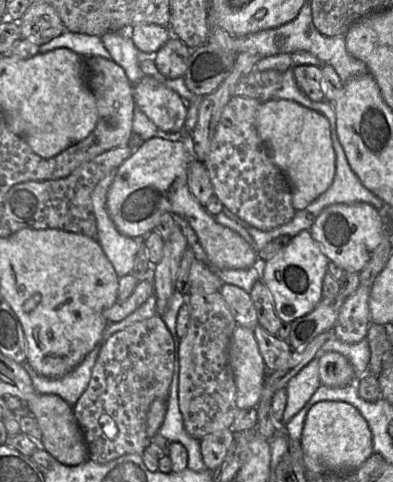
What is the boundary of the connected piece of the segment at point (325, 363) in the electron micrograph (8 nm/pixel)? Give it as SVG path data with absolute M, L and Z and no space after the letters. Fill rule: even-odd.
M327 352L319 360L319 378L322 385L343 387L354 379L354 370L348 359L338 352Z

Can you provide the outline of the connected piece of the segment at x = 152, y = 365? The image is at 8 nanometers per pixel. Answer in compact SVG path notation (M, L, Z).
M162 317L135 322L112 335L101 348L92 370L87 389L73 406L73 412L83 432L89 459L106 464L126 454L142 455L150 443L146 433L147 413L156 399L167 399L174 372L174 339Z

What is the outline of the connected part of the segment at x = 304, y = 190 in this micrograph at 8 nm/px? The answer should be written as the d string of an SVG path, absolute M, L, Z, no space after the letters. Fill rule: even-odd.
M285 99L261 102L256 127L272 162L285 174L292 191L296 211L304 210L325 193L336 173L329 120L321 113Z

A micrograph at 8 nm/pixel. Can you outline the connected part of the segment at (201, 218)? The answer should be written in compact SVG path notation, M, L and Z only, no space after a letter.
M158 137L145 141L118 167L108 190L107 209L112 221L122 234L143 240L154 231L162 214L177 214L195 231L211 268L237 270L252 267L258 259L255 249L237 232L216 222L191 194L188 187L188 166L193 158L194 155L182 141Z

